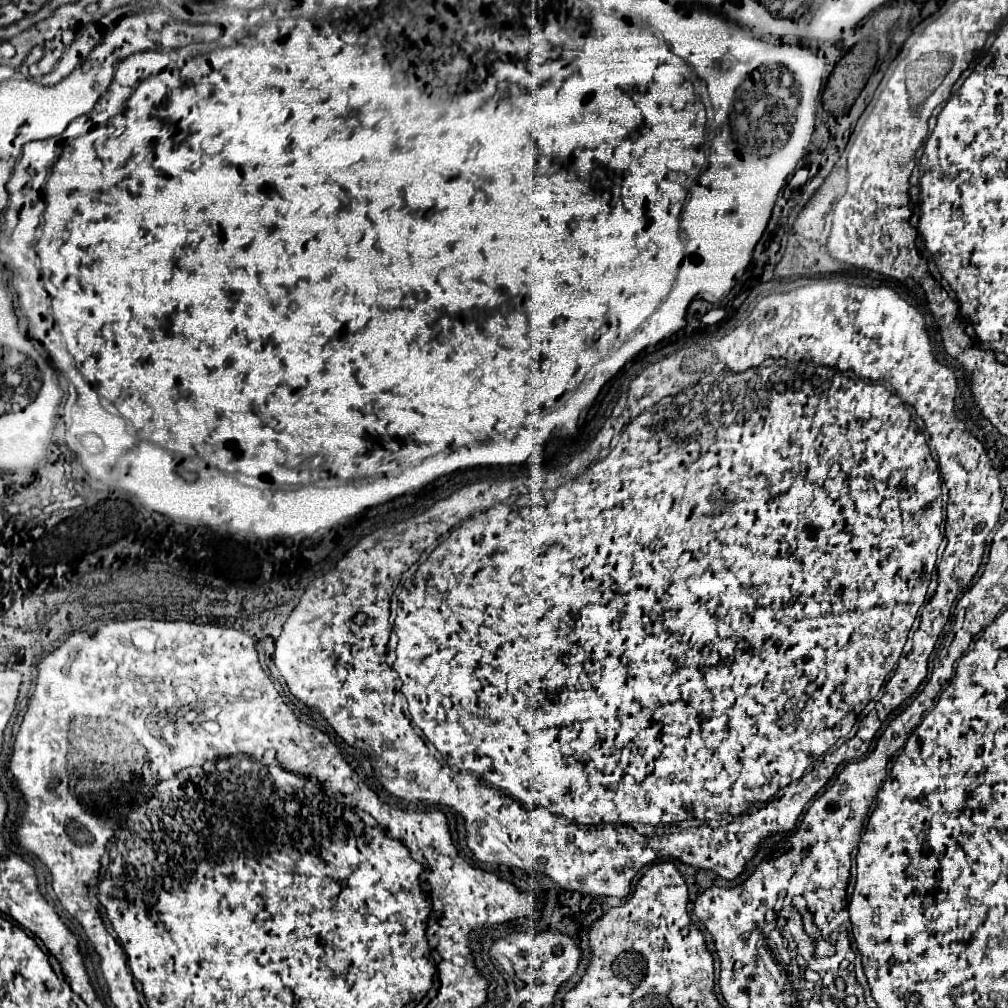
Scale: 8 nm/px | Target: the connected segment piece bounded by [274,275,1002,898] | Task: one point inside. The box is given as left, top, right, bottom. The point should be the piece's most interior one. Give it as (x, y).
(800, 533)

